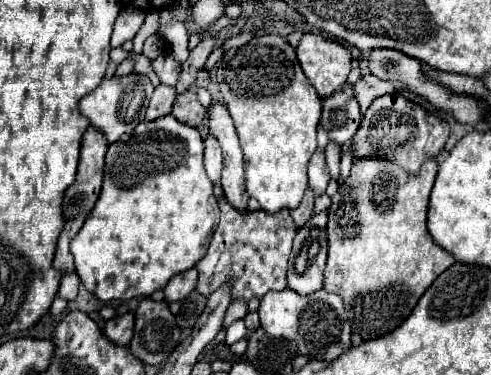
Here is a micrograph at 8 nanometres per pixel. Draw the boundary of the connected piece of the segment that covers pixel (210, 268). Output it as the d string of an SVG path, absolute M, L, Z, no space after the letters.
M219 197L221 219L213 233L207 255L195 265L199 271L197 291L205 297L215 291L219 285L233 279L233 299L263 297L267 291L283 291L287 287L287 261L291 255L291 243L297 235L297 225L293 223L289 211L265 213L237 213L231 209L225 197Z

